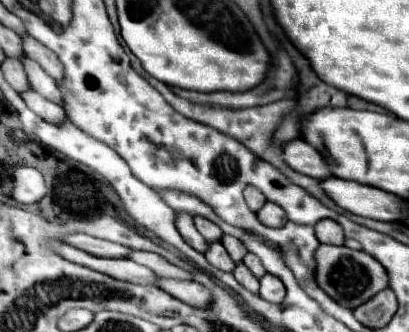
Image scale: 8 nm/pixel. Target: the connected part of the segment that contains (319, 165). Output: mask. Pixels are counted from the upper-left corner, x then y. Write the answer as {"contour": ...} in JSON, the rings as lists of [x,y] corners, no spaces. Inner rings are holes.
{"contour":[[[293,139],[283,145],[283,161],[297,173],[321,179],[329,177],[329,169],[325,169],[325,161],[321,161],[321,155],[307,145],[303,139]]]}

